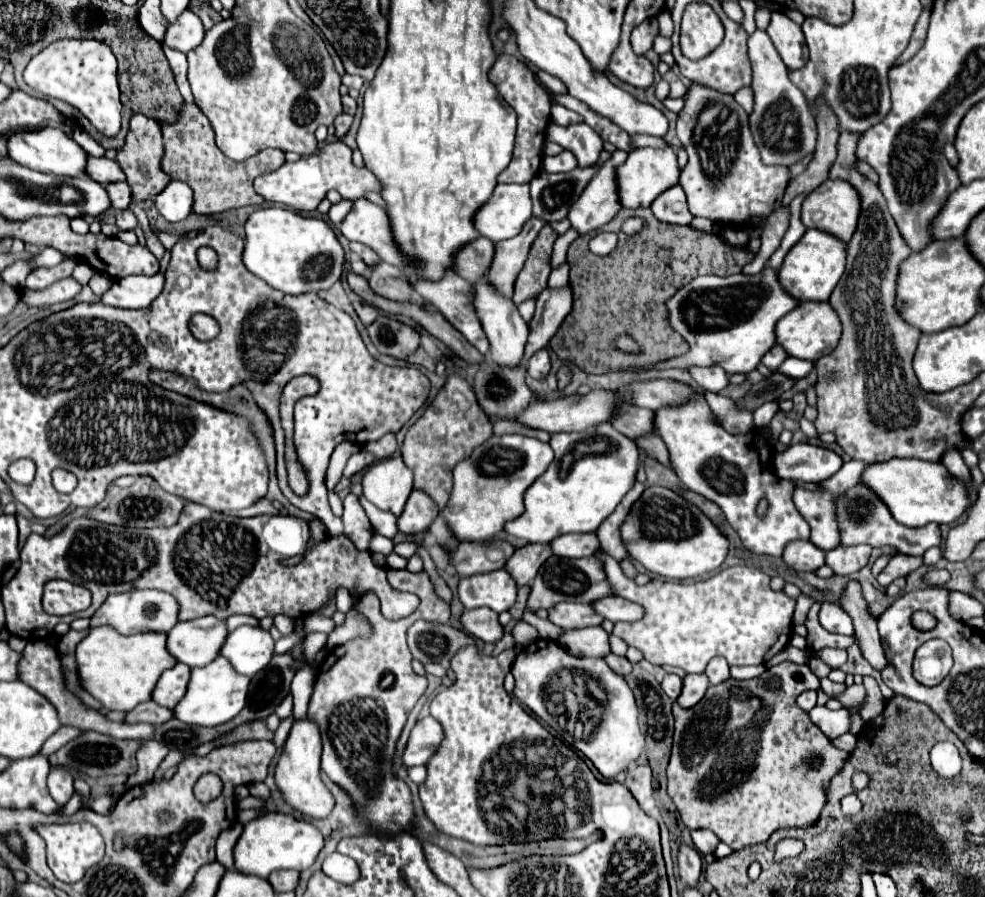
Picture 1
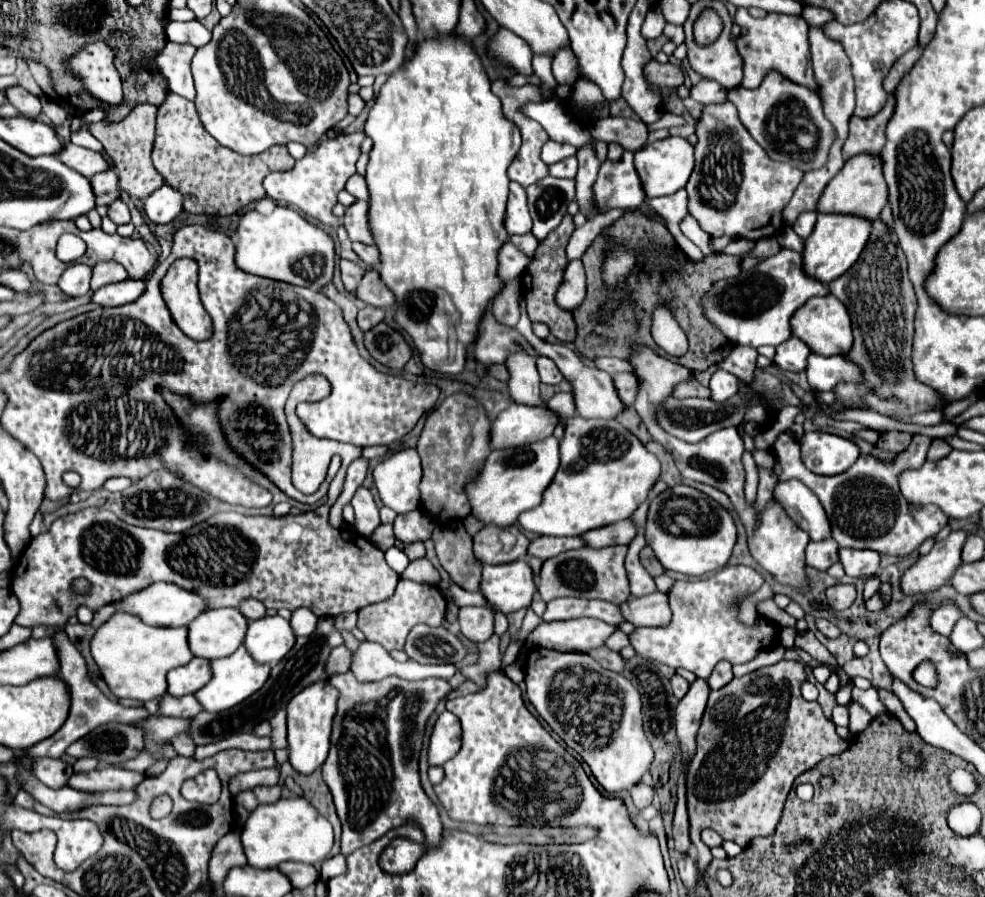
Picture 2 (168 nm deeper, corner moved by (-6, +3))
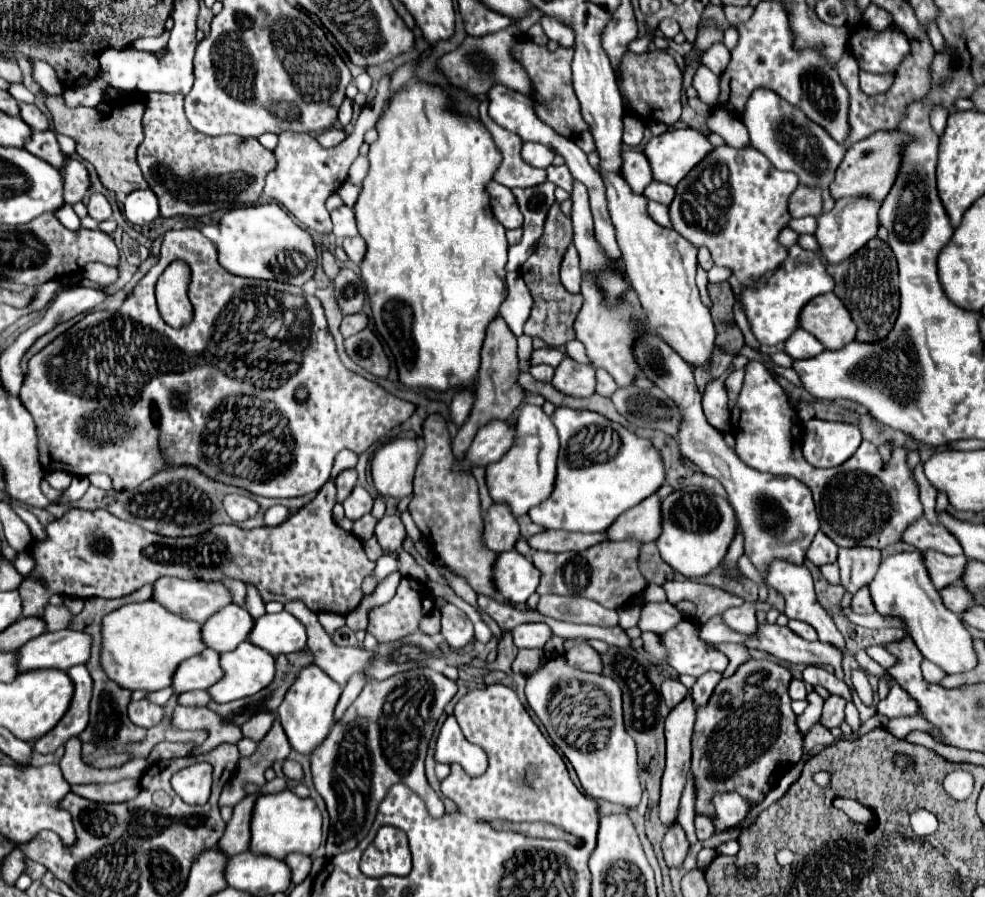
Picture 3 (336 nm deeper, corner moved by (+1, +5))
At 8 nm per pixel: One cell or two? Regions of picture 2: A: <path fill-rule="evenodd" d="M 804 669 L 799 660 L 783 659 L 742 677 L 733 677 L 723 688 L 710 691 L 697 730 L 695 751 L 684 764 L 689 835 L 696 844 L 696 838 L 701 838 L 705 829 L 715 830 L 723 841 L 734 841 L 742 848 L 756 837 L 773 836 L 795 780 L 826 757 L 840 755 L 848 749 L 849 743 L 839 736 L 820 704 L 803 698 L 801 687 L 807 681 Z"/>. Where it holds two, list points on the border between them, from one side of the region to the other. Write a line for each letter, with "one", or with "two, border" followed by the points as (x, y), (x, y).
A: one

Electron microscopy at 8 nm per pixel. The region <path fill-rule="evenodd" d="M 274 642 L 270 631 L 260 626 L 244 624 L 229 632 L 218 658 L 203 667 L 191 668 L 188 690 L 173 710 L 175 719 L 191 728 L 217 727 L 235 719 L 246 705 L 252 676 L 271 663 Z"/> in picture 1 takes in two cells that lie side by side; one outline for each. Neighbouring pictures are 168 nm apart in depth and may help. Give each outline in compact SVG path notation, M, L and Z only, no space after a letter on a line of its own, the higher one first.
M244 624L229 632L219 656L230 660L236 672L252 678L271 663L274 642L269 630Z
M218 656L203 667L191 668L188 690L173 710L175 719L188 724L191 728L193 726L217 727L230 722L244 709L250 682L250 677L236 672L230 660L223 656Z

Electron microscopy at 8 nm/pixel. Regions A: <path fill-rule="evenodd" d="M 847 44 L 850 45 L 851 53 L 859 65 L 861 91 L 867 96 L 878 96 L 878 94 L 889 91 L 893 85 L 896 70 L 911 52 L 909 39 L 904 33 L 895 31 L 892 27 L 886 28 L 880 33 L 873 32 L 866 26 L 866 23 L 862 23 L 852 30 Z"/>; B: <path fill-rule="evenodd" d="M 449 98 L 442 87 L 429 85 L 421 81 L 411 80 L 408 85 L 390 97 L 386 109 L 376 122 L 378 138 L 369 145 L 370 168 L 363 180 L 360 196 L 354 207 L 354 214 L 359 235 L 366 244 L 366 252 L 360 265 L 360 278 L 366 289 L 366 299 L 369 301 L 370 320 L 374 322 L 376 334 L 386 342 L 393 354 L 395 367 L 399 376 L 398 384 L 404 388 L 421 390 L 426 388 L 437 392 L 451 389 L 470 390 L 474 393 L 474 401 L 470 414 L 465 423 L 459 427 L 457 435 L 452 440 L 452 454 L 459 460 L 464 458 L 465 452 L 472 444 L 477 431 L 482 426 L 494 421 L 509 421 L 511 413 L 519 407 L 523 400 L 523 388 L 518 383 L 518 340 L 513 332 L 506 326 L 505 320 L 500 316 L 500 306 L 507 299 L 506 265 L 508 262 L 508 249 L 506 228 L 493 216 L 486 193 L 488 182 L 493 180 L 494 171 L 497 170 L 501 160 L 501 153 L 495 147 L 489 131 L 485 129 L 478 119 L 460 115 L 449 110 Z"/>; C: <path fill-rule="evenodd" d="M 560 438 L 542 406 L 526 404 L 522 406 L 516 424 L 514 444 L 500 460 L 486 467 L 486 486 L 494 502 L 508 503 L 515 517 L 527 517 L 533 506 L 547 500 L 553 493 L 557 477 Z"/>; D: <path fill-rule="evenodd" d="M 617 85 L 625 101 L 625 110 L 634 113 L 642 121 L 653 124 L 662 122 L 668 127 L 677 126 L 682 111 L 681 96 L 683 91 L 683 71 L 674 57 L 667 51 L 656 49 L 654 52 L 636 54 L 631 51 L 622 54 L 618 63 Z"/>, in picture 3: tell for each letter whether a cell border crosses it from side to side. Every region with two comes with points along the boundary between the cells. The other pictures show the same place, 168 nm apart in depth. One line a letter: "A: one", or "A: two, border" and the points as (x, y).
A: two, border (860, 69), (879, 74), (890, 72), (893, 75)
B: two, border (499, 315), (487, 326), (485, 331), (479, 352), (475, 393)
C: one
D: one

